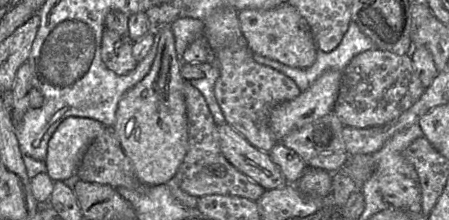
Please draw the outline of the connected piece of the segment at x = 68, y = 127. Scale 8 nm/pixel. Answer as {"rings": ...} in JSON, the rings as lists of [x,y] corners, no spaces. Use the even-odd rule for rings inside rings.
{"rings":[[[71,116],[63,120],[49,140],[45,159],[48,176],[55,182],[76,174],[87,148],[105,127],[92,118]]]}

